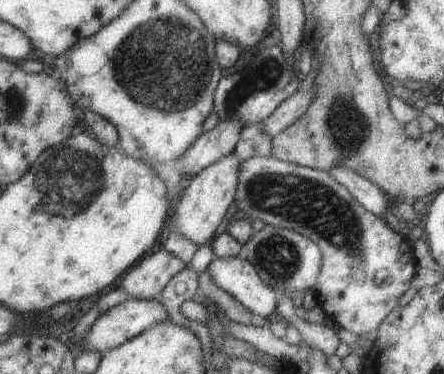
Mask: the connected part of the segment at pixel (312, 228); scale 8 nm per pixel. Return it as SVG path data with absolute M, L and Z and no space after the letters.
M273 156L251 157L240 161L234 201L243 217L251 216L279 229L291 229L317 243L323 264L313 292L329 323L337 322L341 328L355 335L365 335L378 328L391 310L398 306L399 298L412 286L416 260L411 239L393 231L385 218L369 212L345 185L337 182L328 172L302 167Z

